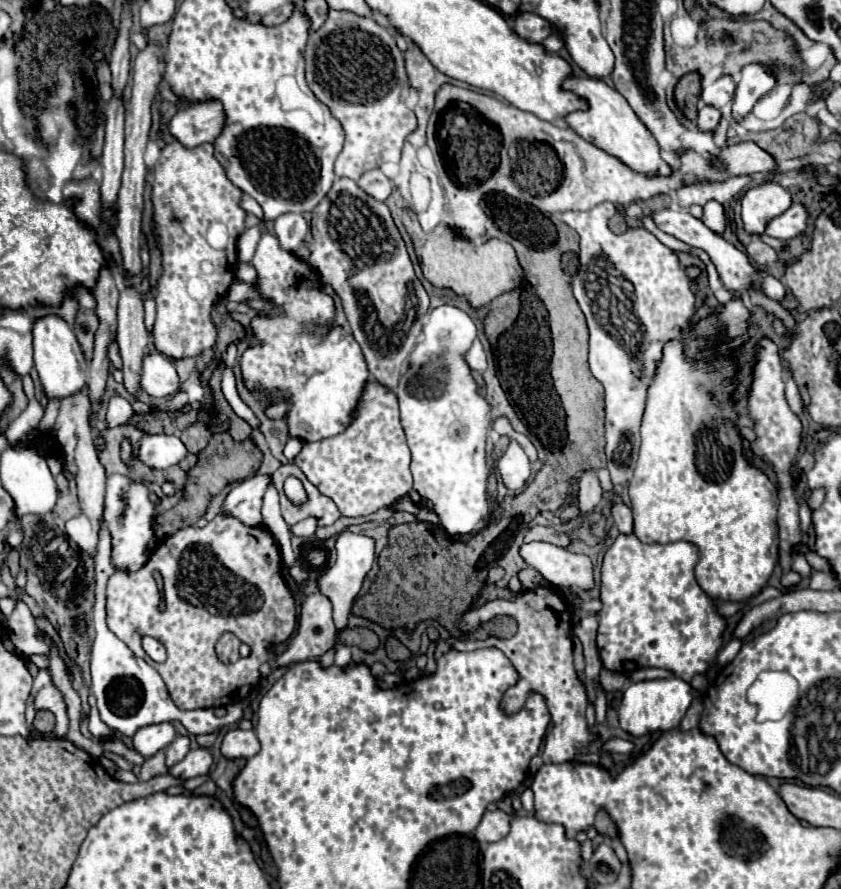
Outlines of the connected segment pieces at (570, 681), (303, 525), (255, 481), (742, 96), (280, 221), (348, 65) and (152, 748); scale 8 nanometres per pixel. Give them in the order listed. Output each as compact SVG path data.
M539 586L535 590L525 590L521 594L517 594L515 600L493 600L487 602L479 608L469 610L463 616L461 622L461 630L471 632L475 630L481 622L491 620L493 616L499 614L509 614L517 620L519 630L513 638L485 638L481 642L459 642L455 638L451 638L453 648L457 650L477 650L477 648L487 648L487 646L495 646L499 648L515 666L515 670L519 672L519 682L509 688L503 698L501 698L501 710L505 714L515 714L523 708L529 692L539 692L545 696L553 724L545 736L545 748L543 748L543 762L545 764L557 764L557 762L569 762L575 758L575 754L585 748L589 742L593 742L597 736L589 730L587 722L585 722L585 706L587 706L587 694L585 694L585 686L577 680L575 668L573 668L573 644L571 644L571 606L559 596L555 594L553 588L547 586Z
M307 518L307 520L299 522L299 524L293 524L289 530L291 530L291 536L305 538L305 536L313 536L315 528L317 528L317 522L315 522L315 518Z
M255 474L239 484L229 492L223 510L237 516L241 522L249 526L259 526L261 520L261 502L265 490L271 484L271 474Z
M747 64L741 70L741 78L737 82L735 90L735 104L733 104L733 116L735 120L747 116L755 102L767 94L777 84L777 78L773 70L767 70L763 64Z
M281 214L275 218L275 236L279 240L279 246L287 252L297 252L303 244L303 238L307 234L309 226L307 220L301 214Z
M329 10L325 26L309 34L305 64L307 84L311 92L331 110L333 118L337 118L345 130L345 146L335 162L335 174L359 180L367 170L379 168L383 162L399 162L405 136L415 130L417 120L413 110L405 106L405 100L409 96L409 80L403 54L397 48L393 34L371 18L361 18L345 10Z
M163 722L163 724L153 724L153 726L145 726L139 728L137 734L133 736L133 746L139 754L143 754L145 758L157 754L159 750L167 748L173 740L175 740L175 728L171 722Z

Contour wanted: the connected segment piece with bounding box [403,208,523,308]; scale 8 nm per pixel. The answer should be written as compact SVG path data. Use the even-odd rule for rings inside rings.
M407 208L403 210L403 224L413 242L423 276L435 288L453 290L457 296L465 298L471 308L483 308L483 306L491 304L491 300L495 300L499 294L511 292L521 286L523 268L521 268L511 244L493 238L493 240L477 246L477 244L471 244L469 240L465 240L461 234L453 232L449 226L441 226L433 234L425 234L421 230L415 214Z

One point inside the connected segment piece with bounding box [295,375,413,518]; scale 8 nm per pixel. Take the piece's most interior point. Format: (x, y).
(366, 468)

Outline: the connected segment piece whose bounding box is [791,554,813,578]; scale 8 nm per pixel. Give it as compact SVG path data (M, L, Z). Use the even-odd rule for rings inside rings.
M799 554L795 560L793 560L793 564L791 564L791 570L793 572L797 572L801 578L807 578L807 576L811 576L811 566L807 564L807 560L803 558L803 554Z

